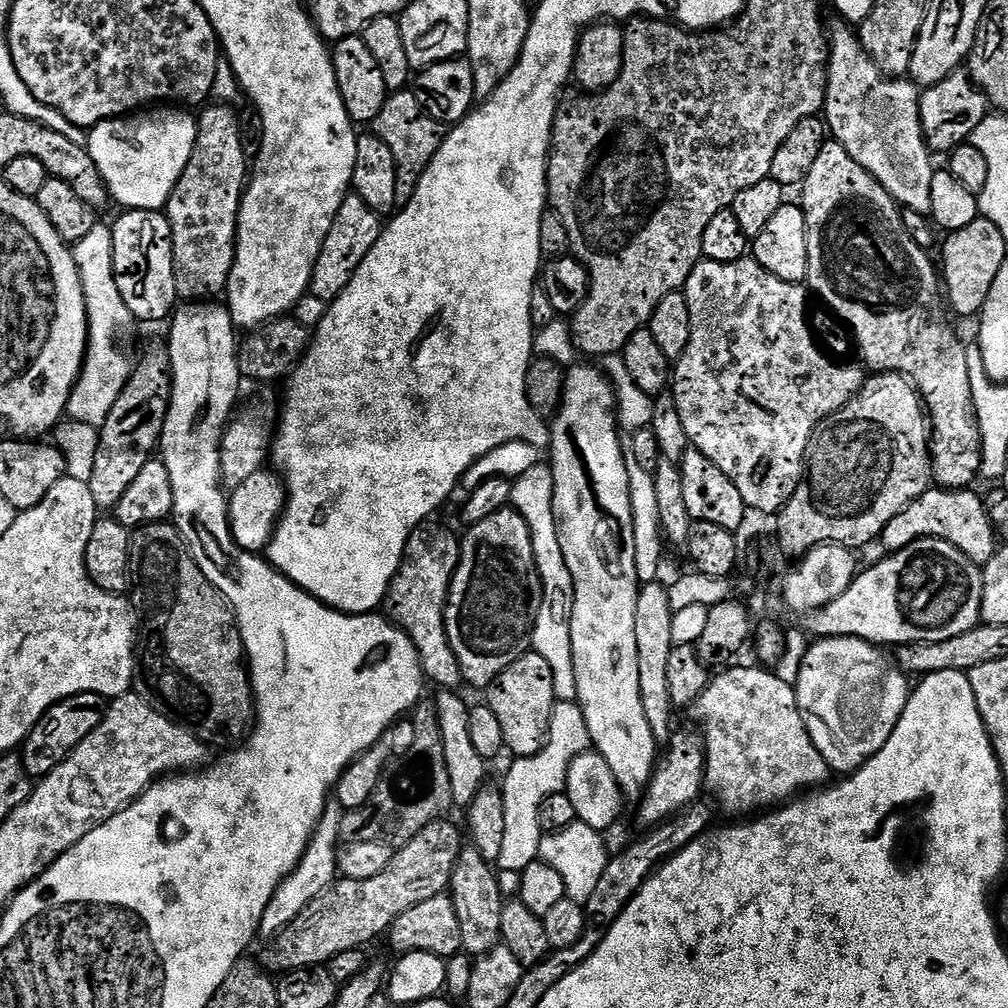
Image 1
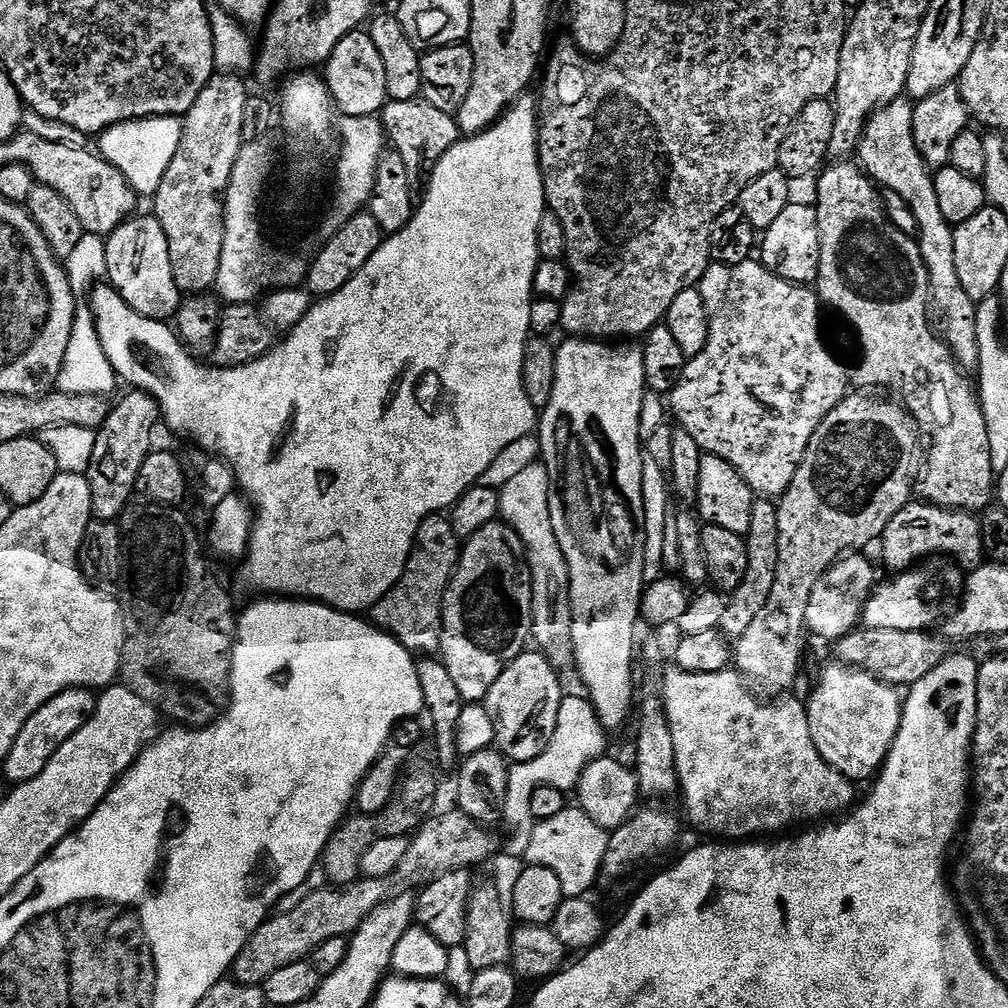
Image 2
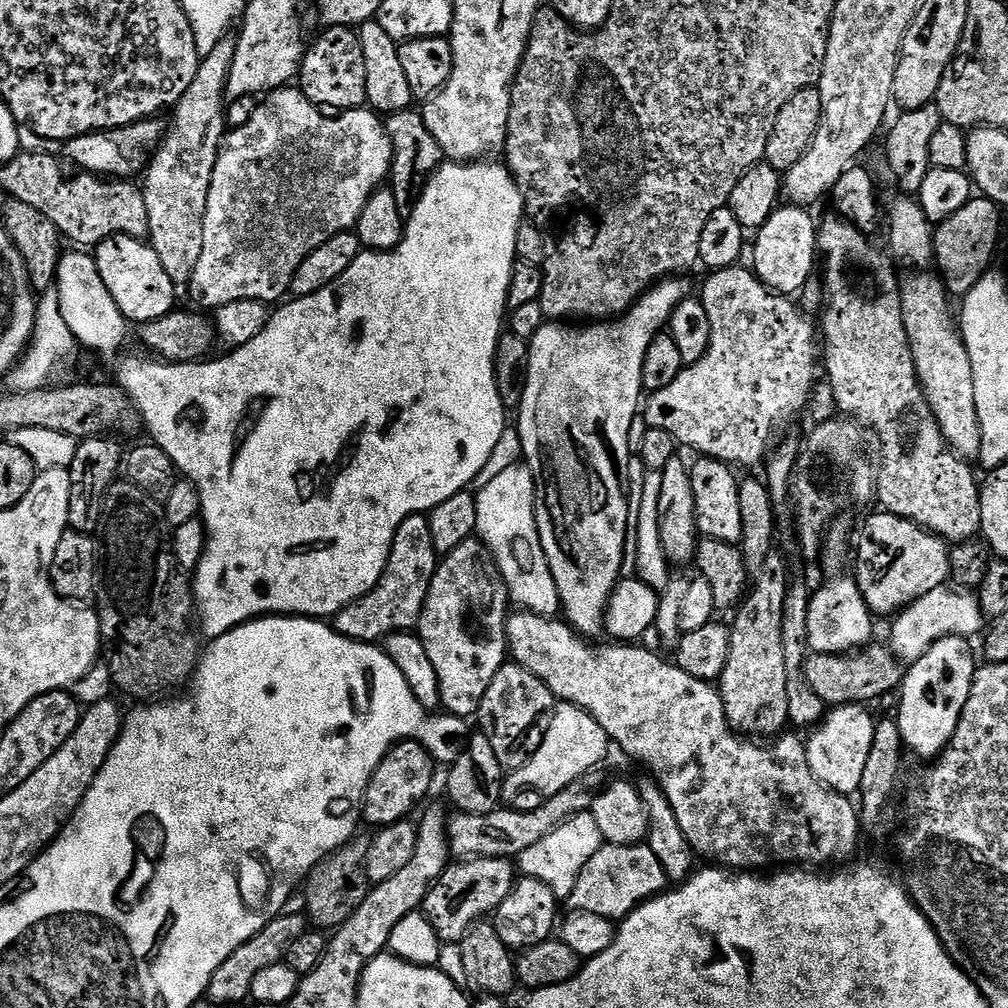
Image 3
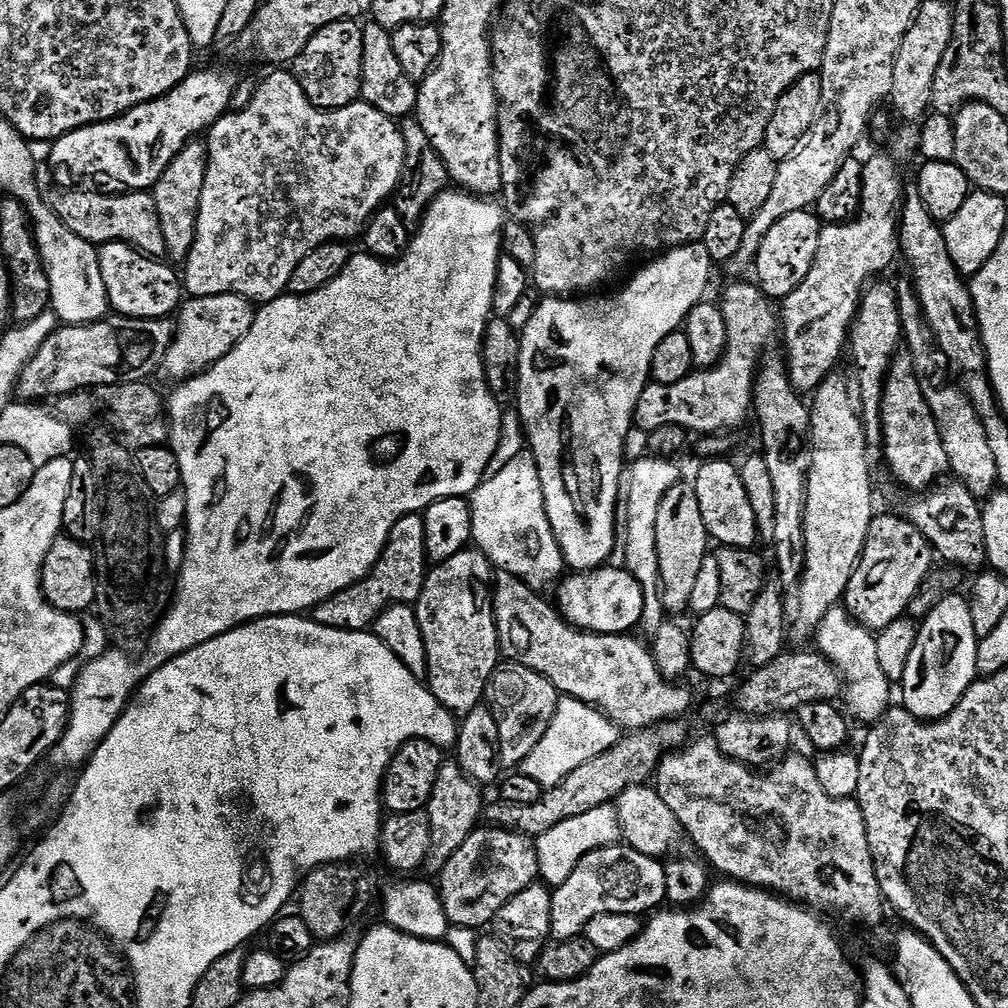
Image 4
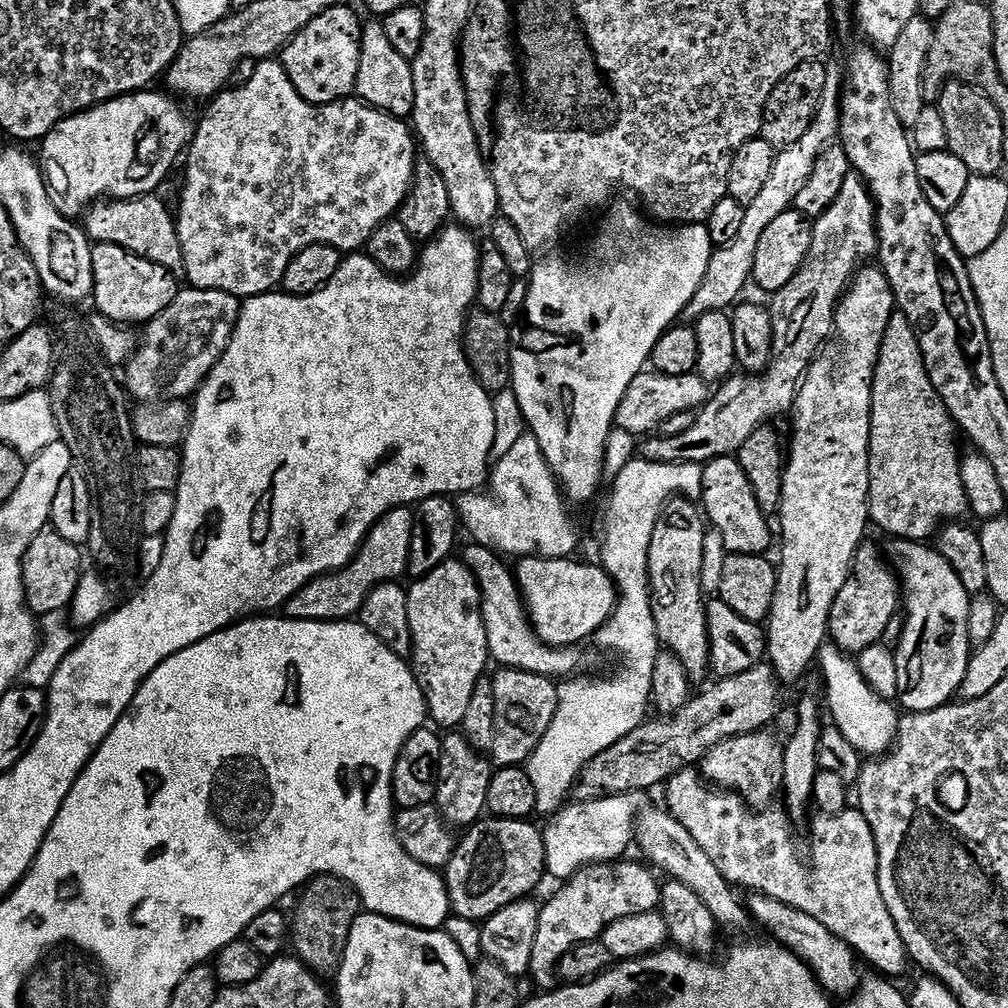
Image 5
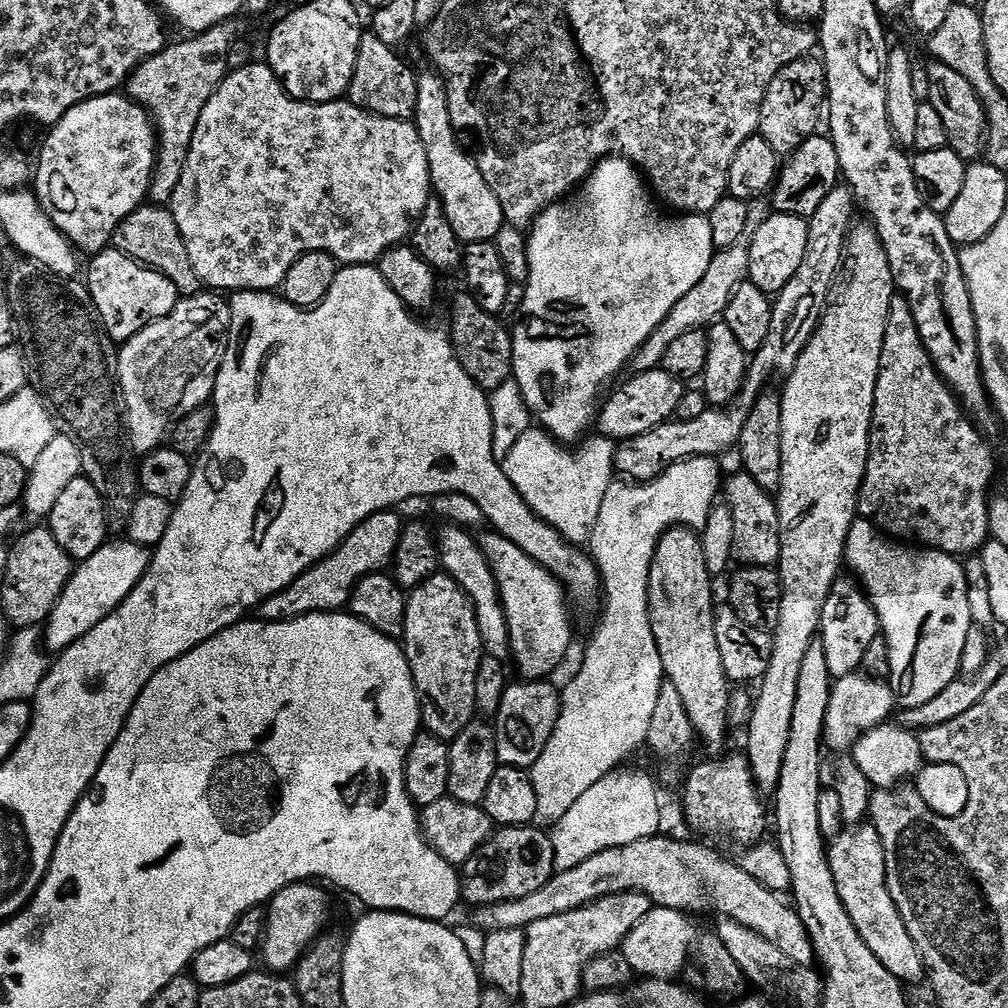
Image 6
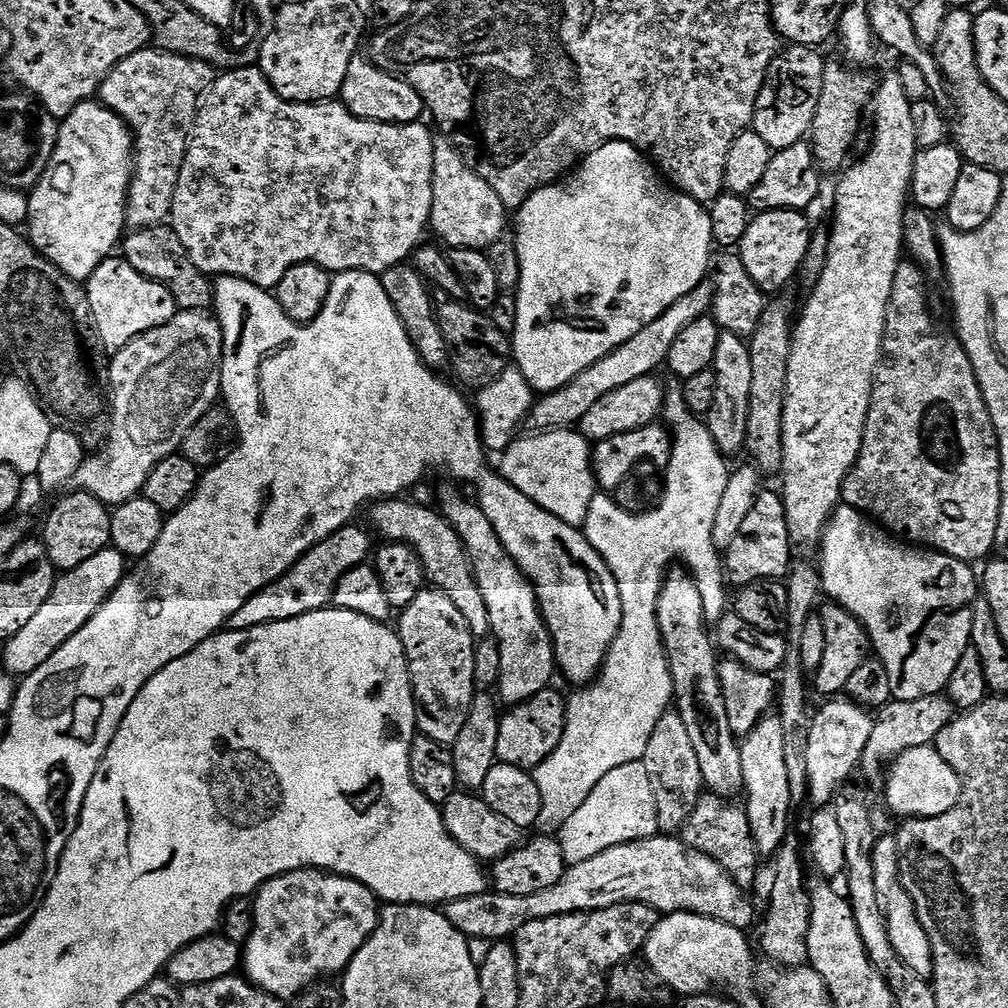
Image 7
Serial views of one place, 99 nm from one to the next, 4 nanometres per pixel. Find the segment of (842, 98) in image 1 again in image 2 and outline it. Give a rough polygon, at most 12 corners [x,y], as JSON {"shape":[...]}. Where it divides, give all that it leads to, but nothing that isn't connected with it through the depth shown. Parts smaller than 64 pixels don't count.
{"shape":[[901,98],[868,117],[859,163],[913,212],[927,316],[961,369],[978,364],[976,304],[953,227]]}

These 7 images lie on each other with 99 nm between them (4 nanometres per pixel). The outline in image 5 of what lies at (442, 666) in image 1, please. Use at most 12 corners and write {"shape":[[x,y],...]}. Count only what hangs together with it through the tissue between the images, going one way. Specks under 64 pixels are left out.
{"shape":[[411,507],[387,512],[355,560],[289,600],[289,620],[348,622],[405,579]]}

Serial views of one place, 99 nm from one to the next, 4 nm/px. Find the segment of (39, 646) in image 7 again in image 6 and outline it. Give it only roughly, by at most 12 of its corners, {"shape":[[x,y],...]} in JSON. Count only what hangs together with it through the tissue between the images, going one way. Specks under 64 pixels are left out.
{"shape":[[127,538],[75,565],[42,628],[64,652],[108,617],[152,552]]}

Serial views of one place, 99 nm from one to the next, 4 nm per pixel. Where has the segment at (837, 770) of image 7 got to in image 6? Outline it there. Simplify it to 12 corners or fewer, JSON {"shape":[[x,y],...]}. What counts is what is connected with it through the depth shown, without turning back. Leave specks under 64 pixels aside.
{"shape":[[871,674],[835,681],[825,745],[844,754],[885,723],[898,701]]}

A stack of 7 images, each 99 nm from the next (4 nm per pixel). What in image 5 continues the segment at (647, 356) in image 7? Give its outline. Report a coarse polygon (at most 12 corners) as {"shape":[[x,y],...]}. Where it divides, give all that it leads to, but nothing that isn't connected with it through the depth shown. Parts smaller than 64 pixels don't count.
{"shape":[[829,71],[810,130],[777,151],[742,226],[716,248],[683,319],[728,312],[752,280],[770,222],[795,205],[840,135],[842,76]]}

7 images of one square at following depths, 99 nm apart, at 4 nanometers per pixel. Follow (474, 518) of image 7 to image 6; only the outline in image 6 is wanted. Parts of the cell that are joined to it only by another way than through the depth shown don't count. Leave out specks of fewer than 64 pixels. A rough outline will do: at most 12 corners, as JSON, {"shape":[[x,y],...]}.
{"shape":[[495,530],[511,663],[544,680],[572,648],[564,585]]}

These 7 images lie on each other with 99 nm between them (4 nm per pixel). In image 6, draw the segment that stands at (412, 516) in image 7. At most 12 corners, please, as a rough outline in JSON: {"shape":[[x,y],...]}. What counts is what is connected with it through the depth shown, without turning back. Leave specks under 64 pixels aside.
{"shape":[[469,529],[438,532],[441,569],[472,603],[484,652],[510,656],[500,587]]}

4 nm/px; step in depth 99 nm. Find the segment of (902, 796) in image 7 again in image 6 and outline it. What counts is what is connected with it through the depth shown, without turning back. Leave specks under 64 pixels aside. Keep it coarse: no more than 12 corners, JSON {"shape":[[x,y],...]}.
{"shape":[[885,722],[850,755],[877,789],[914,784],[937,817],[962,814],[968,775],[926,763],[919,735]]}

